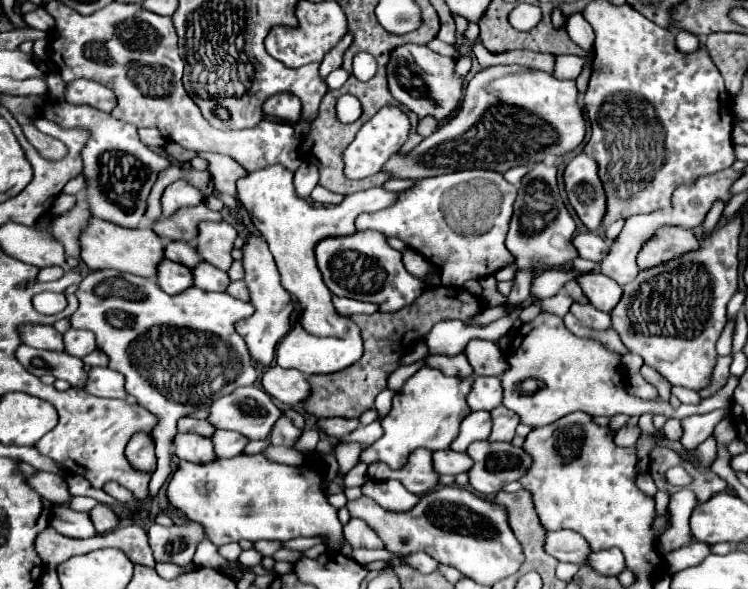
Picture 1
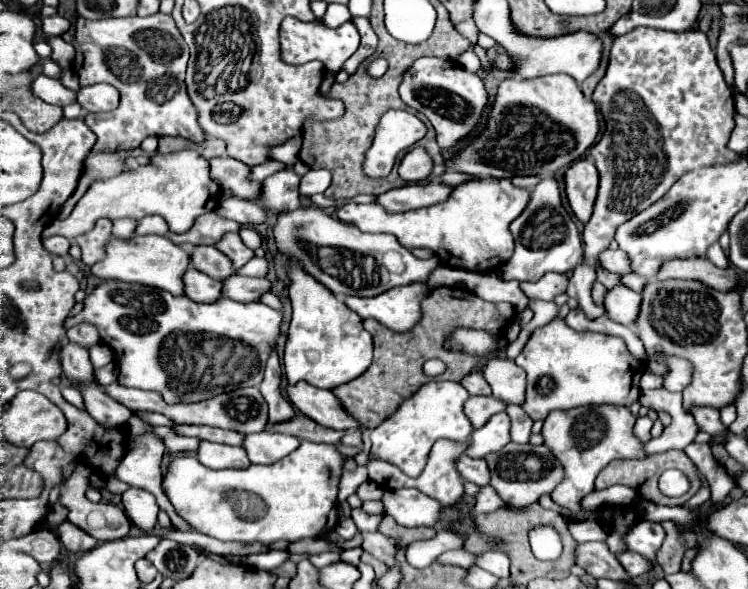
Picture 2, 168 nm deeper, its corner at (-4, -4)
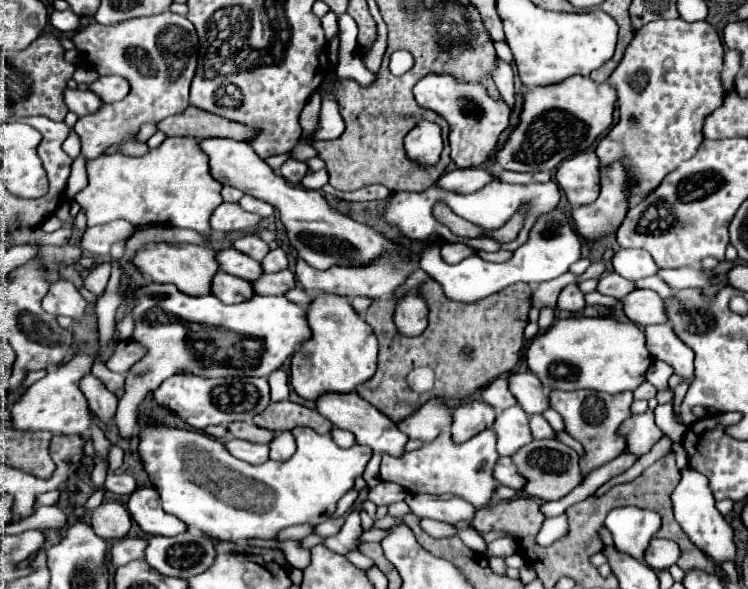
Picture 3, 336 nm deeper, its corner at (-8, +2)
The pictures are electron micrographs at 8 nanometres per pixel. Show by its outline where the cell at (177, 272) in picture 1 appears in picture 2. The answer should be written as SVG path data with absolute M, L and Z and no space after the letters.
M196 269L186 271L184 285L186 285L186 297L198 303L214 303L222 297L222 283Z

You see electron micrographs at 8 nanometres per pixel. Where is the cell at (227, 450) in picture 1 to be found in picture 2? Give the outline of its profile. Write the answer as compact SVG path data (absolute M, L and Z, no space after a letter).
M262 431L254 435L246 435L244 439L244 449L248 451L248 457L252 463L260 465L270 465L292 453L300 441L292 435L282 435L276 431Z

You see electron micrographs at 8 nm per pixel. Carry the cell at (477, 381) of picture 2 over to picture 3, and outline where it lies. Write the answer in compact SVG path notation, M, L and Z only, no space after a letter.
M500 375L500 377L496 377L496 381L490 381L480 391L480 395L496 411L504 411L504 409L508 409L510 405L516 403L516 399L512 397L512 393L508 391L508 375Z

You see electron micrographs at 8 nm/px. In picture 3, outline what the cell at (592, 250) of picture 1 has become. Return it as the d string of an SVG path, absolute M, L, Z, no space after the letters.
M620 249L620 251L616 251L616 255L612 257L612 267L618 275L622 275L628 281L642 279L642 277L654 275L658 271L650 253L644 249Z

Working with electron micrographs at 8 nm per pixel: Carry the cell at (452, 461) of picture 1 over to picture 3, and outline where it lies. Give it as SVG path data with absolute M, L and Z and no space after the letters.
M500 457L500 459L496 461L494 477L496 477L498 483L502 483L502 485L506 485L506 487L512 487L512 489L516 489L516 491L520 491L522 485L524 485L524 479L516 473L516 467L514 467L514 463L512 463L510 457Z

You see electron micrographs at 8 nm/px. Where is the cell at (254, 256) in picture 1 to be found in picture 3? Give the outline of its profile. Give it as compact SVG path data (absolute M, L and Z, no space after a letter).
M276 369L276 371L268 377L268 383L270 383L270 391L272 391L272 401L274 401L274 403L288 399L290 387L288 387L288 375L286 375L286 371Z

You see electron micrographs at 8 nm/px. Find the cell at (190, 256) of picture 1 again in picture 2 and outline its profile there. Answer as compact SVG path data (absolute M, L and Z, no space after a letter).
M194 247L192 249L192 267L218 281L224 281L236 273L232 261L216 247Z

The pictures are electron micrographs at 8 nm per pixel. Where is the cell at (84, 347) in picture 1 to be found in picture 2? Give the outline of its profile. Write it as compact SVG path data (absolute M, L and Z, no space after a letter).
M80 323L80 325L72 327L72 329L68 329L66 335L68 335L68 339L72 343L78 343L82 347L92 347L92 345L96 345L100 341L98 331L96 331L96 327L92 323Z

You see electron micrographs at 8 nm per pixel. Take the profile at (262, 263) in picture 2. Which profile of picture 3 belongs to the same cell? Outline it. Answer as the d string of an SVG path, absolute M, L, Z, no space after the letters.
M278 247L278 249L272 249L262 261L260 261L262 269L268 271L268 273L274 273L274 271L282 271L288 267L288 259L286 259L286 253Z

